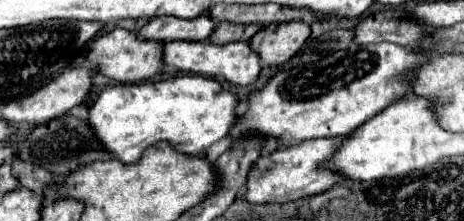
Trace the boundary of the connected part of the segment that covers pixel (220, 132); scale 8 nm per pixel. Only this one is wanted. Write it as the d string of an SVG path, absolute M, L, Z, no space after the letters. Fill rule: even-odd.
M178 75L172 81L130 83L106 87L90 109L88 123L100 143L122 163L136 163L158 141L170 141L180 153L198 155L230 135L236 125L238 97L222 89L216 79L200 75Z

